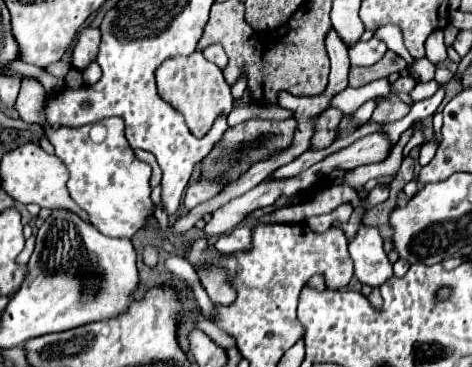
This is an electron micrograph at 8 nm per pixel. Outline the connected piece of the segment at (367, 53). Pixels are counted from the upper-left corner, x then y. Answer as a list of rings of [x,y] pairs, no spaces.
[[[377,37],[369,41],[357,41],[355,45],[349,47],[350,63],[354,66],[371,66],[377,63],[387,53],[387,50],[387,45]]]

